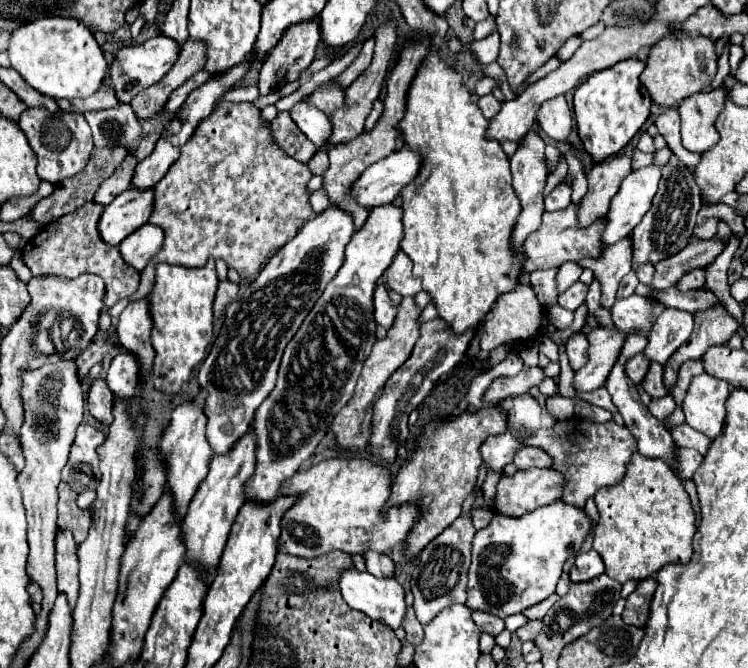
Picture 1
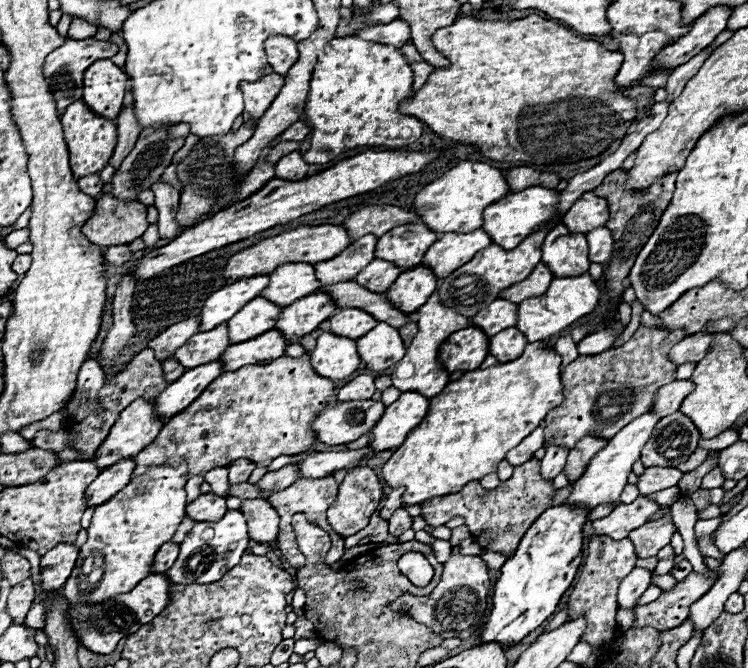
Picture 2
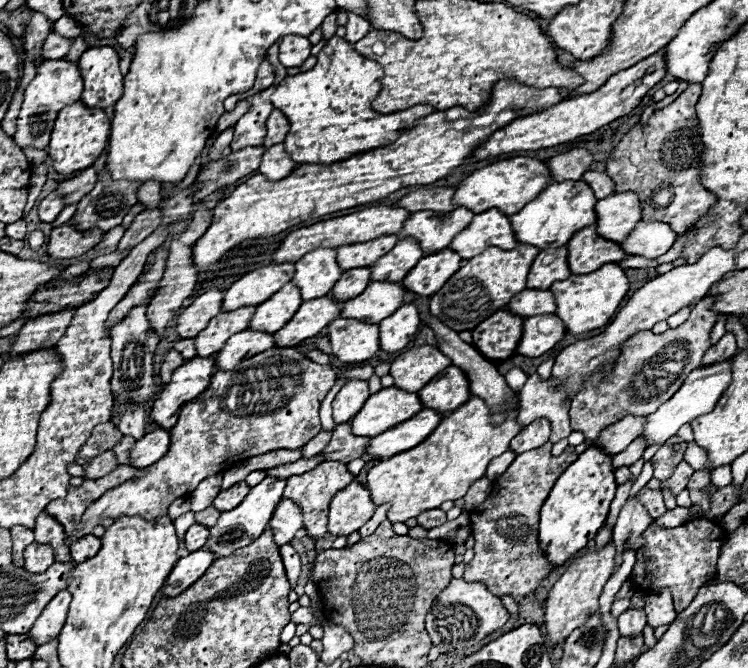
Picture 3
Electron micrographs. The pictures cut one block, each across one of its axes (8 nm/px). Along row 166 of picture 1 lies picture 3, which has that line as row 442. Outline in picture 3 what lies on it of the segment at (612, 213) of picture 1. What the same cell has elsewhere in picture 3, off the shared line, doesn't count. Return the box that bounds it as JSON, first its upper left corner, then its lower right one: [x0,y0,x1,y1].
[640,360,730,448]

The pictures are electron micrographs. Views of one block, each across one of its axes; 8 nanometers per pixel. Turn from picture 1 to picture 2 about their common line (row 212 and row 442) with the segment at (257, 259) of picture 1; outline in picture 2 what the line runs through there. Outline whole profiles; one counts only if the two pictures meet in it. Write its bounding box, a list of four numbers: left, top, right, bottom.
[132,354,334,476]

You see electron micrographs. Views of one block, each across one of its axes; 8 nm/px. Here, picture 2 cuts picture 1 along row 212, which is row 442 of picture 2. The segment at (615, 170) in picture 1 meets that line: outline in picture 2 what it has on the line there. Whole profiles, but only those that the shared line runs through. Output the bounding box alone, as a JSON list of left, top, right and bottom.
[564,438,608,482]

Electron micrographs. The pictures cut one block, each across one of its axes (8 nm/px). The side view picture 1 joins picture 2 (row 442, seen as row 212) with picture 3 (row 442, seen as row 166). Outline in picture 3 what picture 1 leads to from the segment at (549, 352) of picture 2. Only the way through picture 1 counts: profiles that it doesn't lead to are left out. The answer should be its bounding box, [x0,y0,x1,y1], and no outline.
[366,396,524,522]

